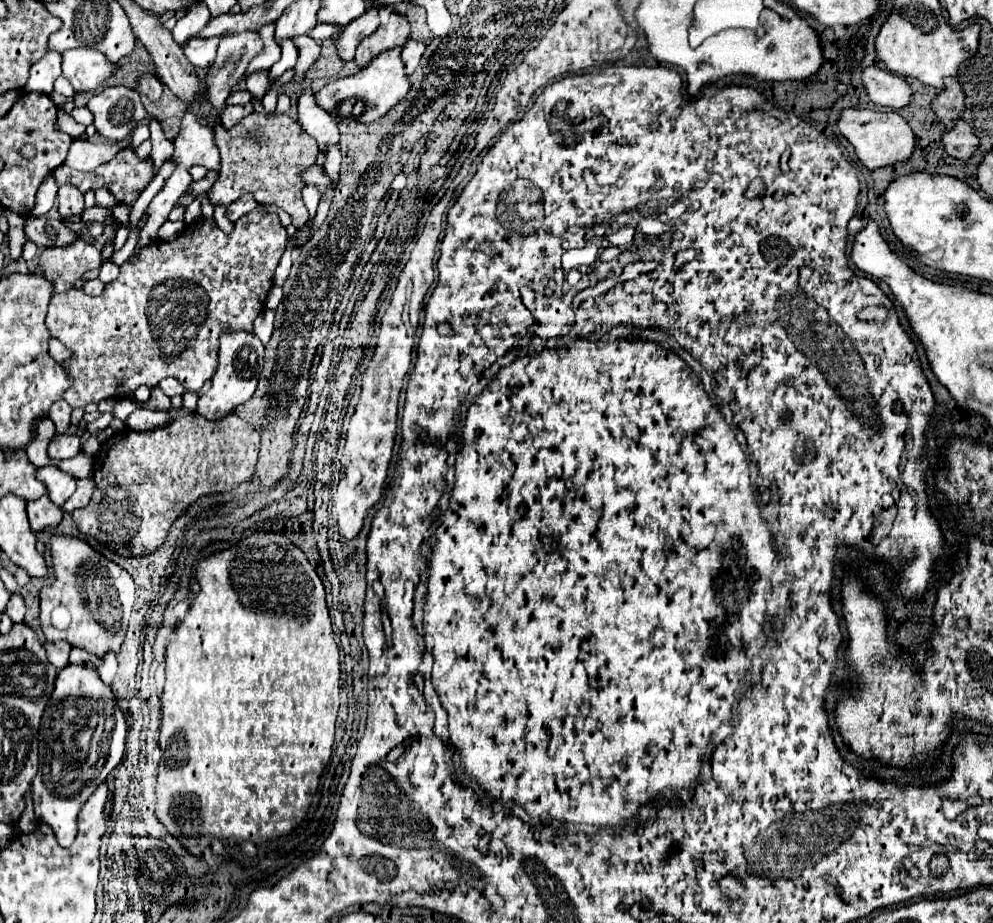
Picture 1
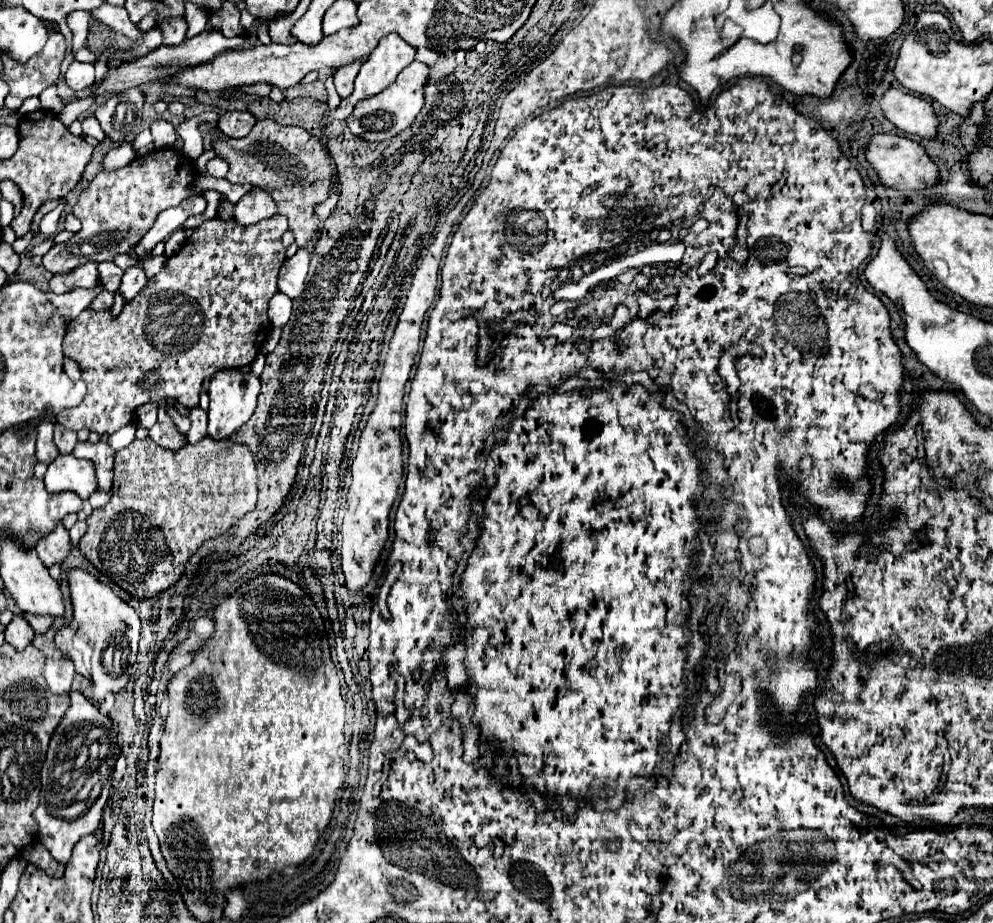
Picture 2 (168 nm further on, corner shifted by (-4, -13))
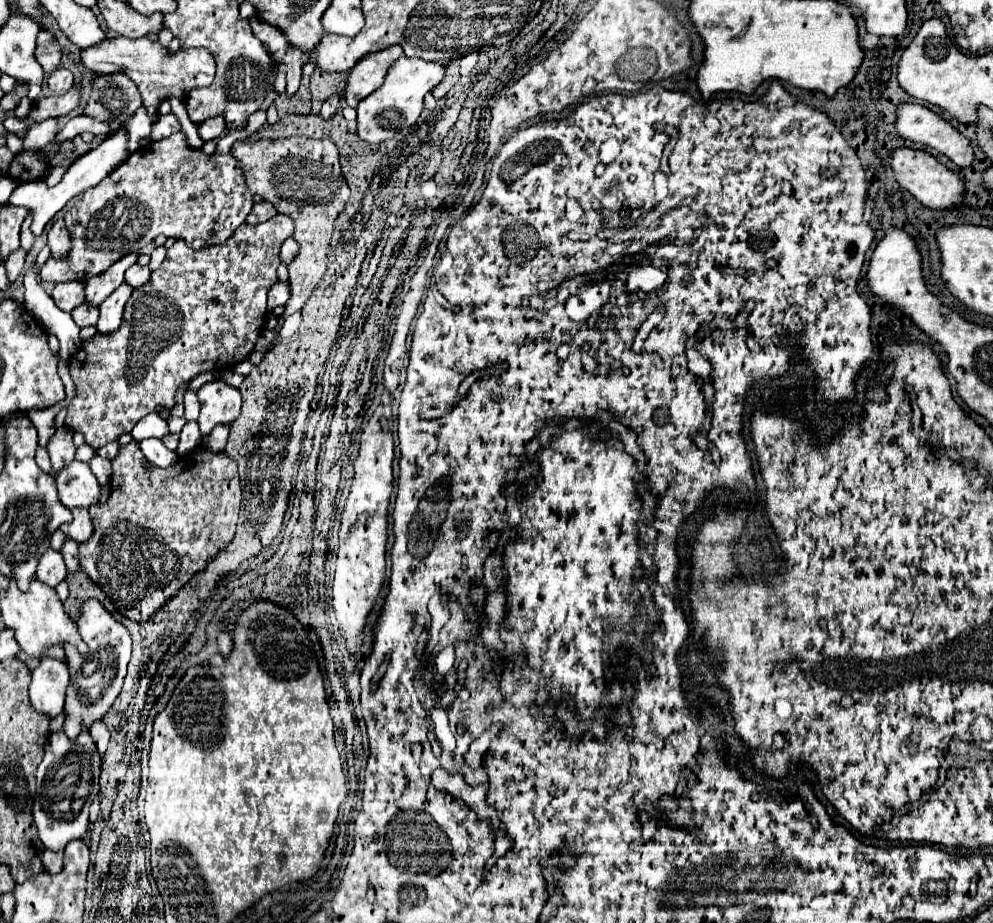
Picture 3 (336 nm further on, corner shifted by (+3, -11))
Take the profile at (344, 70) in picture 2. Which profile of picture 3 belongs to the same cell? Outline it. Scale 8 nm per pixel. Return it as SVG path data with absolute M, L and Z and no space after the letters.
M331 96L329 100L325 100L325 104L323 104L323 108L321 108L321 116L323 116L325 120L331 120L331 118L335 116L337 108L339 108L339 96Z

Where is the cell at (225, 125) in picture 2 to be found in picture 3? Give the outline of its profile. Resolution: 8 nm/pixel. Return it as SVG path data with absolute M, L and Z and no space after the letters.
M221 116L209 118L209 120L205 120L205 122L199 124L197 132L199 132L199 138L201 138L203 142L207 142L207 140L215 140L215 138L221 138L221 136L225 134L225 122L223 122Z

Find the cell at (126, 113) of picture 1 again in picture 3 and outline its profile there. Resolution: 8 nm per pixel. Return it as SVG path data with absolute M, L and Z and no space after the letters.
M123 72L101 74L91 82L91 94L81 114L109 122L113 130L121 128L141 106L137 84Z

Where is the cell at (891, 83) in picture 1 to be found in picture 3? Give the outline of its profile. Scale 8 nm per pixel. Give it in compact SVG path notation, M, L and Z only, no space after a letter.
M901 104L897 110L897 124L895 128L899 130L899 134L911 142L929 146L945 156L949 156L959 168L969 168L975 164L975 152L973 152L973 144L967 136L963 136L957 128L953 128L947 120L943 120L941 116L937 116L935 112L931 112L925 106L919 104Z

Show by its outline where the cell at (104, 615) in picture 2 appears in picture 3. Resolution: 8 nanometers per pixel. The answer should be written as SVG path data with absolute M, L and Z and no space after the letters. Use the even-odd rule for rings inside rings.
M87 600L83 604L77 626L81 628L83 642L89 646L89 656L85 658L85 656L77 654L77 650L73 650L73 646L63 646L65 654L67 654L69 672L71 672L71 686L67 690L67 700L65 700L65 708L63 708L63 712L65 712L63 730L65 730L65 734L71 742L77 740L77 736L83 730L89 730L91 724L95 720L103 718L107 714L107 710L113 706L115 698L119 696L119 692L123 688L127 664L129 664L129 658L131 658L131 636L129 636L127 628L121 626L97 600ZM91 660L95 662L95 672L85 678L85 686L81 686L83 690L79 690L73 682L75 682L75 678L83 678L81 676L83 666Z

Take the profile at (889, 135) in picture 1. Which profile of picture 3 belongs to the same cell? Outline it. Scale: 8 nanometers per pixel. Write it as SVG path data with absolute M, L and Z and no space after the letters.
M899 148L891 156L891 166L897 182L909 190L925 208L931 210L951 210L961 208L965 198L965 182L947 170L941 162L935 160L935 156L923 152L923 150L911 150L911 148Z

